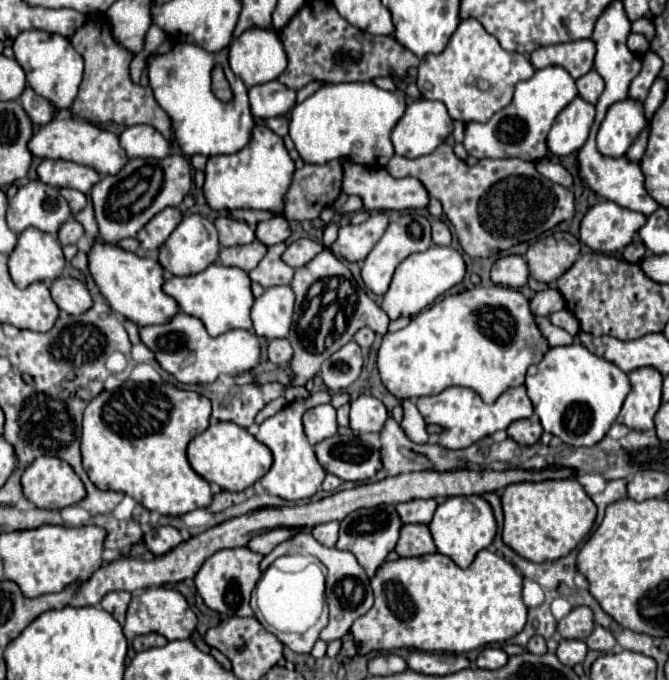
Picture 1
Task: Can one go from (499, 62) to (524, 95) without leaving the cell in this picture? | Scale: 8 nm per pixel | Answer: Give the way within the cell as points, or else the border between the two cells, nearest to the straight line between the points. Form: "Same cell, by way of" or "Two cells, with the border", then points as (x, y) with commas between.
Two cells, with the border (466, 124), (470, 122), (486, 123), (497, 111), (501, 111), (501, 109), (510, 105), (514, 97), (515, 87), (521, 81), (531, 79), (536, 70)

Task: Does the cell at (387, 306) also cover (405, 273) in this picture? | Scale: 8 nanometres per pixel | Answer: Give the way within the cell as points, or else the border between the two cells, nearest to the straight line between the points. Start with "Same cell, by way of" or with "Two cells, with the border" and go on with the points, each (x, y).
Same cell, by way of (402, 290)

